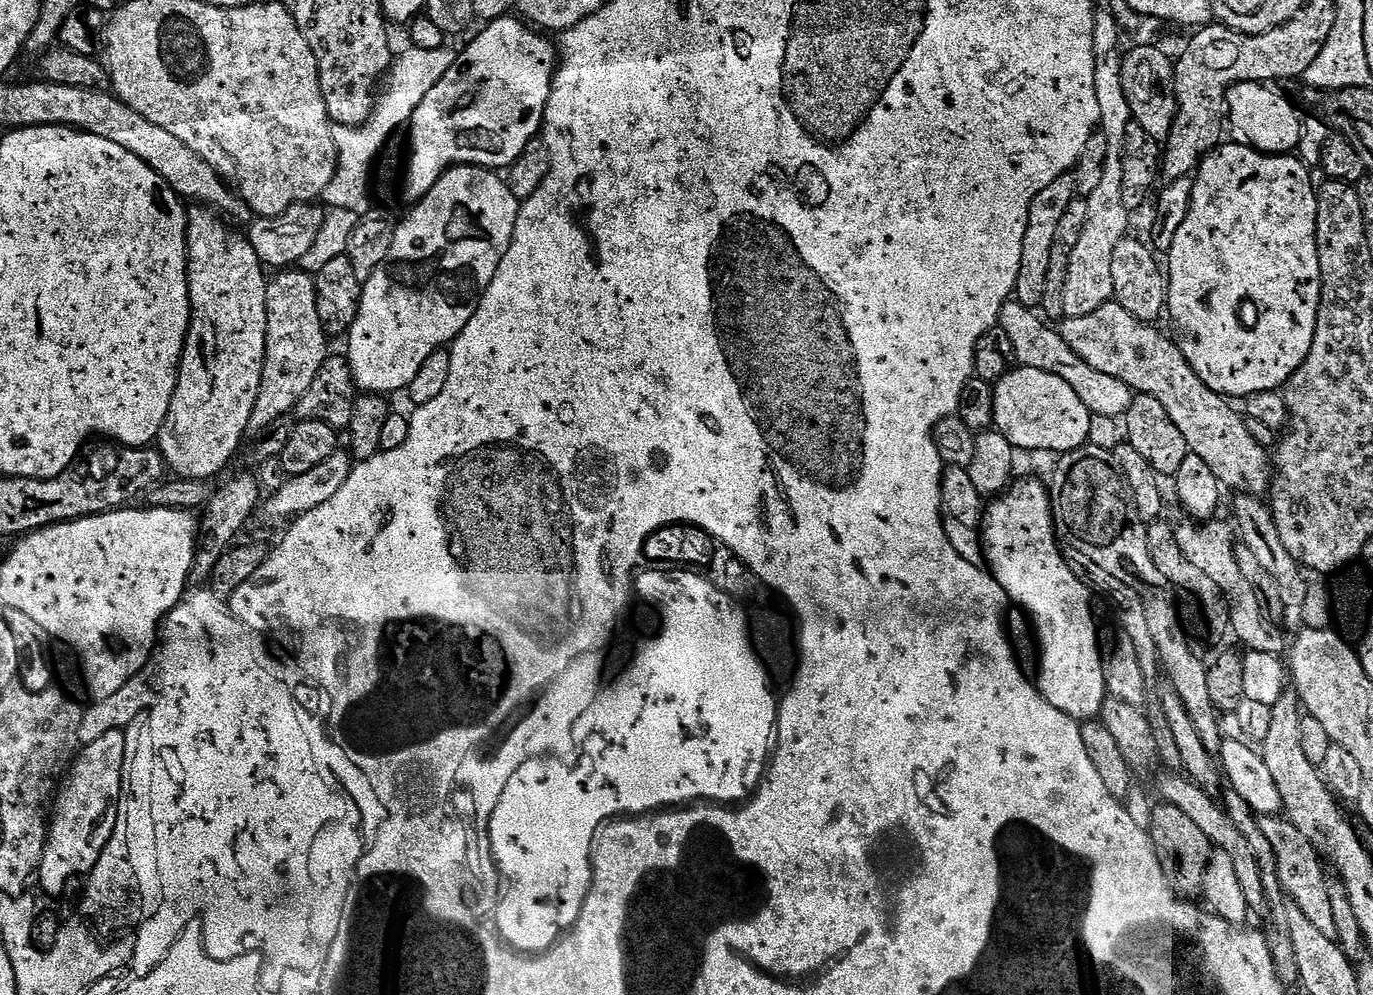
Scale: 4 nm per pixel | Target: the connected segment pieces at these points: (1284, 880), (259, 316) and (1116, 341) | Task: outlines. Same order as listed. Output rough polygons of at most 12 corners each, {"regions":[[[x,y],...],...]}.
{"regions":[[[1283,815],[1259,823],[1315,935],[1339,941],[1326,864]],[[186,212],[192,320],[158,451],[211,481],[248,432],[268,280]],[[1109,302],[1059,321],[1082,362],[1158,398],[1225,489],[1270,452],[1156,326]]]}

